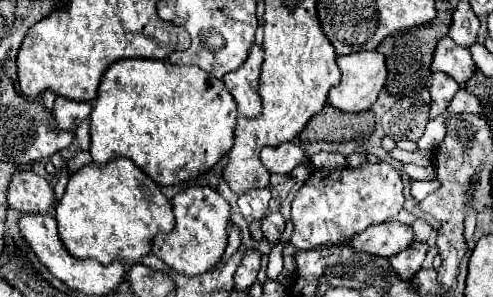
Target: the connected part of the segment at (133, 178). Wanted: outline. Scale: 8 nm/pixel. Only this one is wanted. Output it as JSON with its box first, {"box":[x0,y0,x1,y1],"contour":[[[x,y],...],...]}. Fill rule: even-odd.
{"box":[55,157,175,267],"contour":[[[123,157],[105,165],[85,165],[69,175],[65,193],[55,207],[55,221],[63,245],[77,259],[91,257],[103,265],[121,261],[127,267],[151,251],[151,239],[157,233],[167,233],[175,225],[171,203],[157,183]]]}

